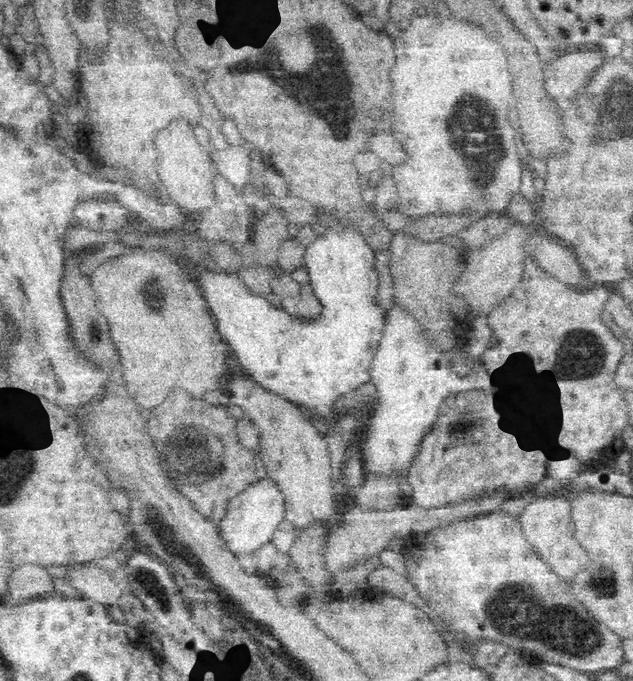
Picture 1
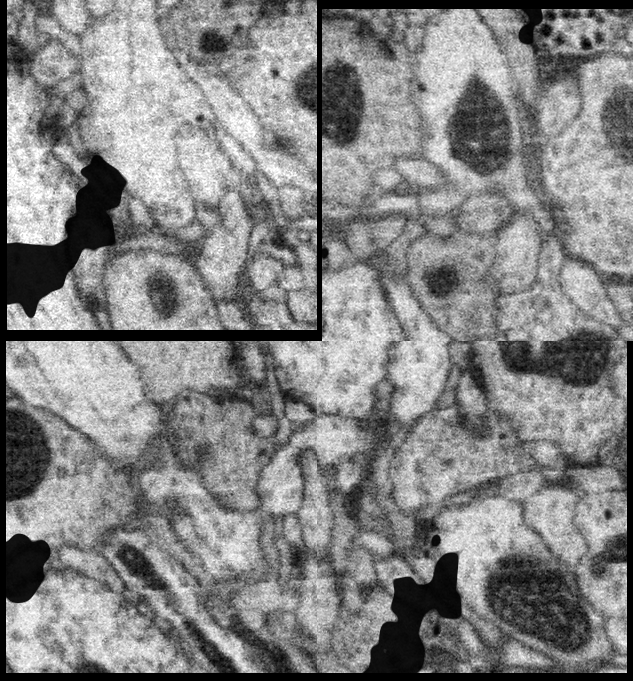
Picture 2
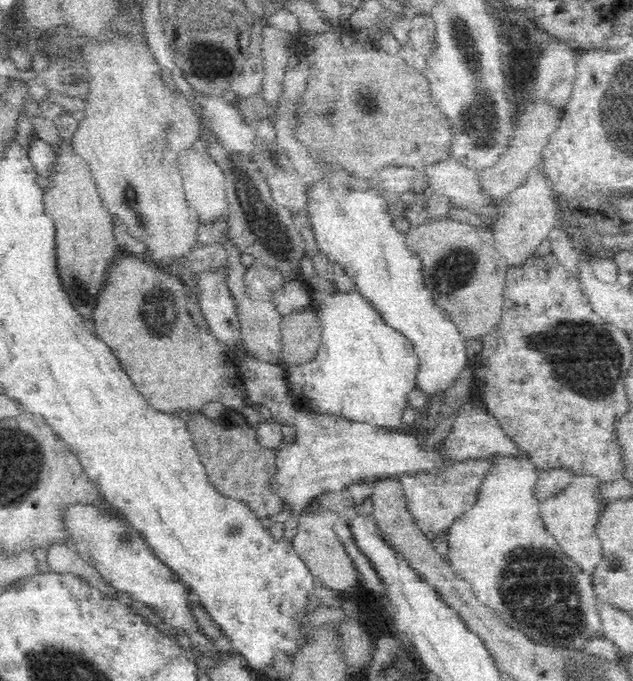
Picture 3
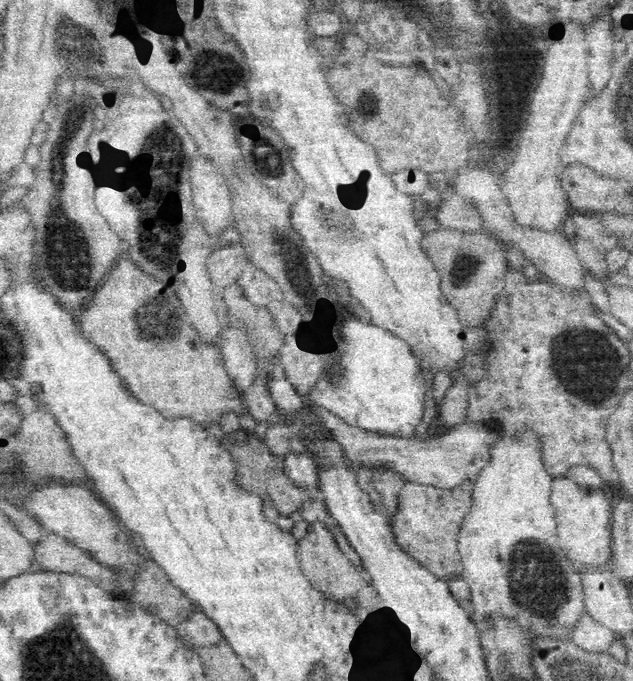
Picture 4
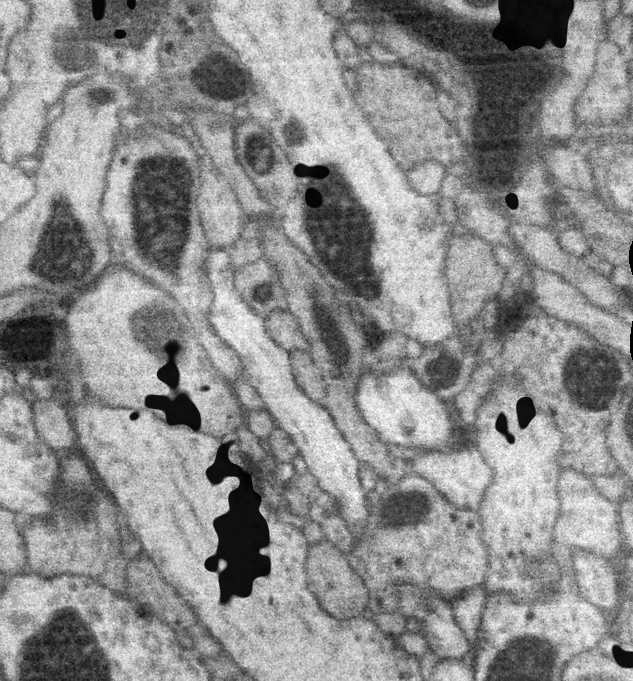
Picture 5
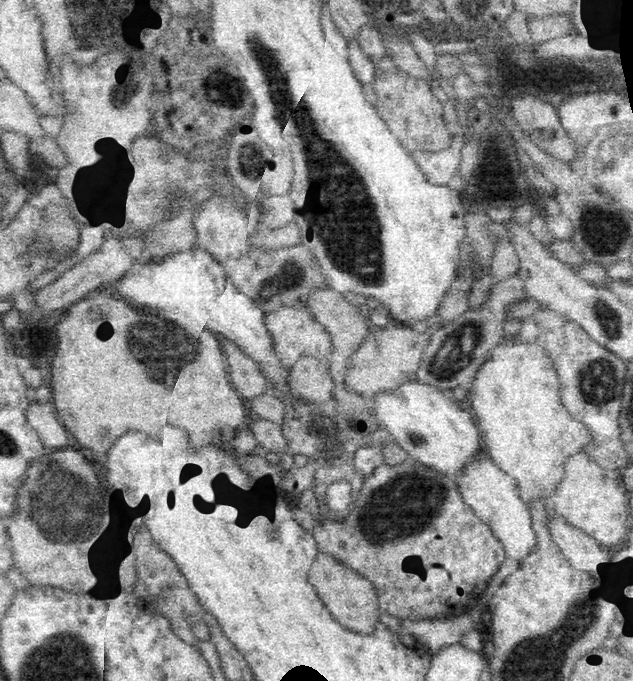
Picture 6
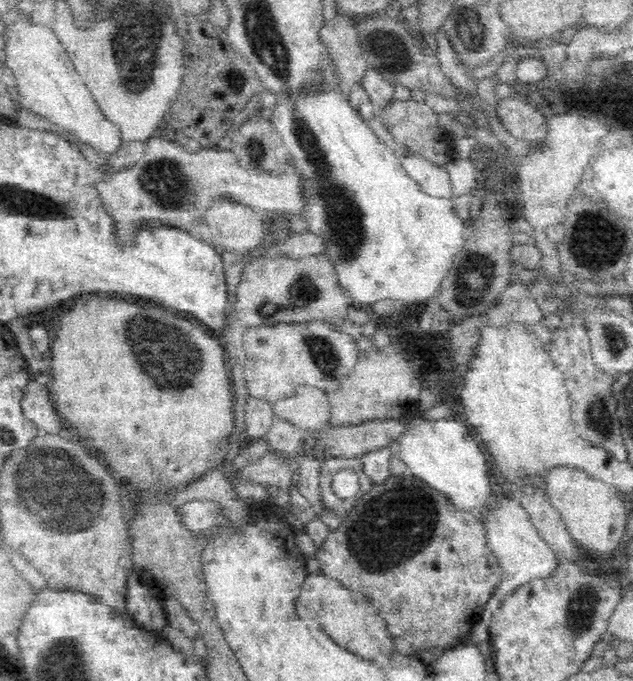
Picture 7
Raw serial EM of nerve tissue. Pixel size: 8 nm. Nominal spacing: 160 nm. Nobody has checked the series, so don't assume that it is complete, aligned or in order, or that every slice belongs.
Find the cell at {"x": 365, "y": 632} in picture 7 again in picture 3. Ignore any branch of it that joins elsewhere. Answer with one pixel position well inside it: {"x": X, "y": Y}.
{"x": 315, "y": 541}

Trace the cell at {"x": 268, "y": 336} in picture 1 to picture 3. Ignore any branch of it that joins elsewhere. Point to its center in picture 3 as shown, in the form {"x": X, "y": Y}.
{"x": 363, "y": 369}

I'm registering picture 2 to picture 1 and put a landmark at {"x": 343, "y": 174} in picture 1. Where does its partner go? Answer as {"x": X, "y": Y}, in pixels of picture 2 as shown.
{"x": 348, "y": 183}

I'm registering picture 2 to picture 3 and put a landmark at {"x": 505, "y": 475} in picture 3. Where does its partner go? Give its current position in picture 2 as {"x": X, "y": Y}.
{"x": 498, "y": 467}

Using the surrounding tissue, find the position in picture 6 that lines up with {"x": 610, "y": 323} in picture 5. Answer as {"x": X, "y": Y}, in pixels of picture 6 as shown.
{"x": 613, "y": 314}

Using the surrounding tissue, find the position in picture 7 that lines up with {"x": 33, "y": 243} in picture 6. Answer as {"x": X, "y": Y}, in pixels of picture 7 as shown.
{"x": 36, "y": 234}

